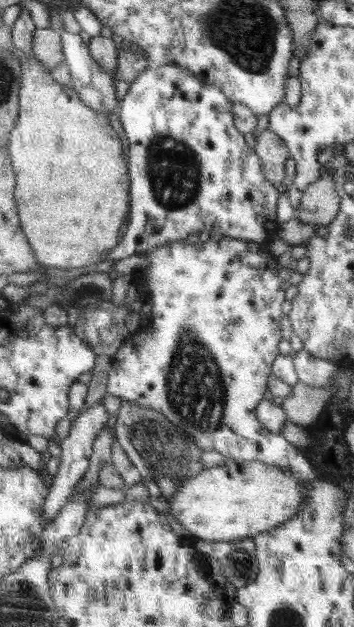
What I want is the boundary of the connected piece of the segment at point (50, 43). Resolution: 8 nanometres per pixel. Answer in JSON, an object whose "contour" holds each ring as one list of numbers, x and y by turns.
{"contour":[[38,28,32,39,33,54,50,69,64,62,62,34,50,28]]}

